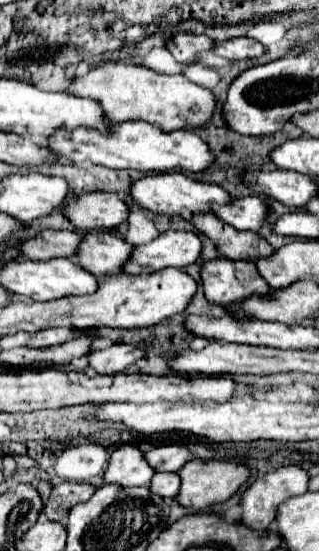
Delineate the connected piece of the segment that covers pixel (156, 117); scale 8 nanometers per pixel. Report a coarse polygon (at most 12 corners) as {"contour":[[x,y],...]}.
{"contour":[[119,62],[71,78],[109,122],[203,126],[211,90]]}

